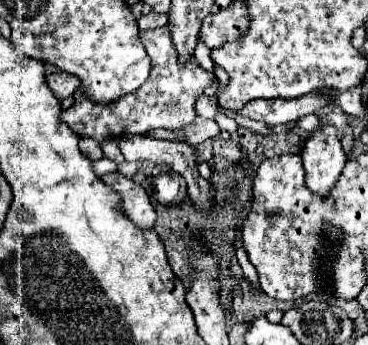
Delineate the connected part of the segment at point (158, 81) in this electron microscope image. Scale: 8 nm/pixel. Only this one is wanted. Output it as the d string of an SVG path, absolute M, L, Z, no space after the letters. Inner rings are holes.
M169 27L143 31L141 39L151 59L149 81L141 89L121 97L117 103L111 105L95 105L77 91L73 107L63 111L61 119L79 137L91 137L101 143L103 139L111 139L117 135L127 137L127 135L147 135L153 129L181 129L195 119L195 101L203 93L203 89L213 83L215 77L205 69L201 69L195 63L195 59L191 59L187 65L177 63L177 53L169 37Z

